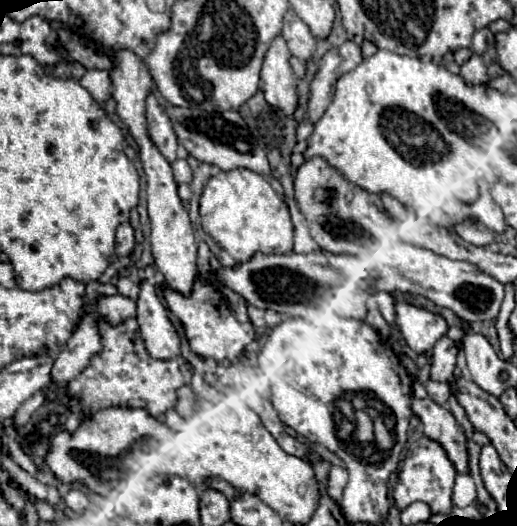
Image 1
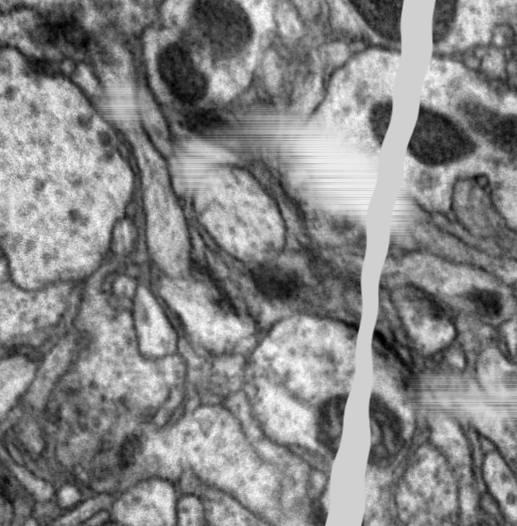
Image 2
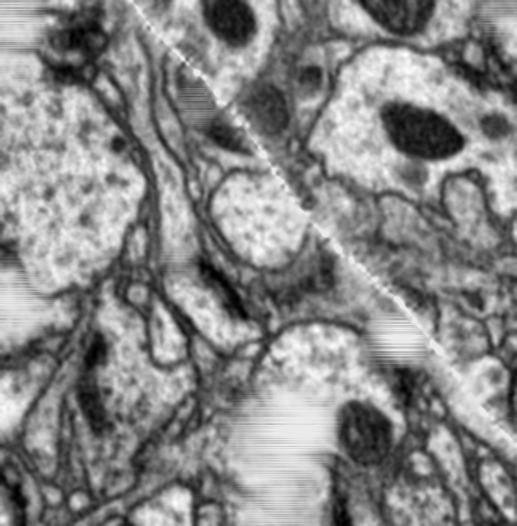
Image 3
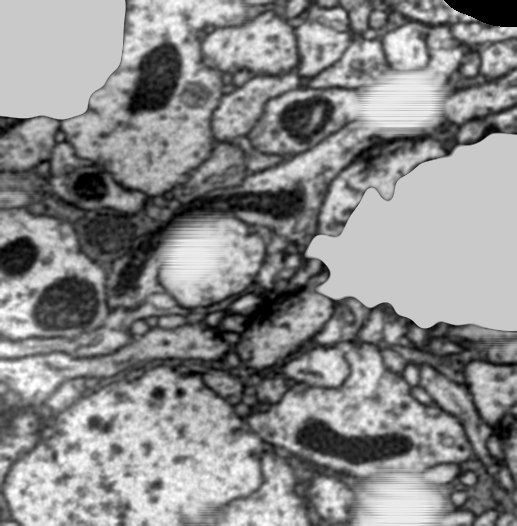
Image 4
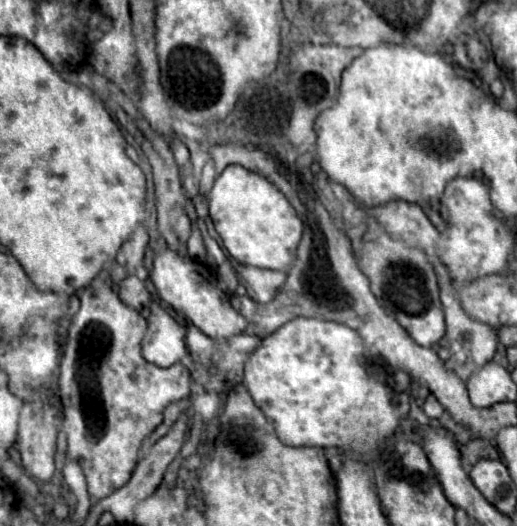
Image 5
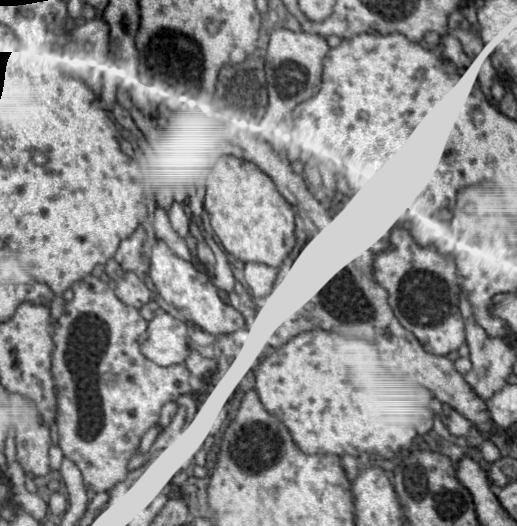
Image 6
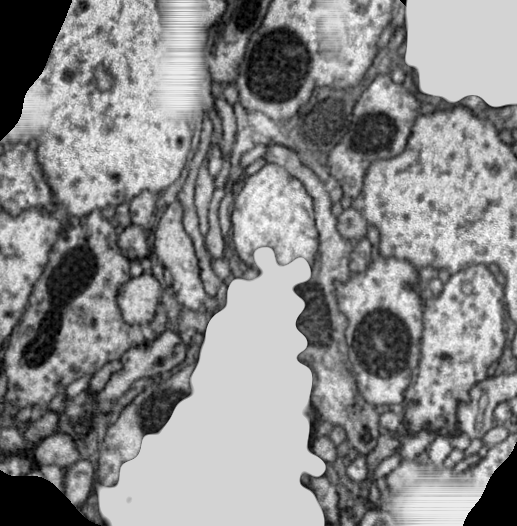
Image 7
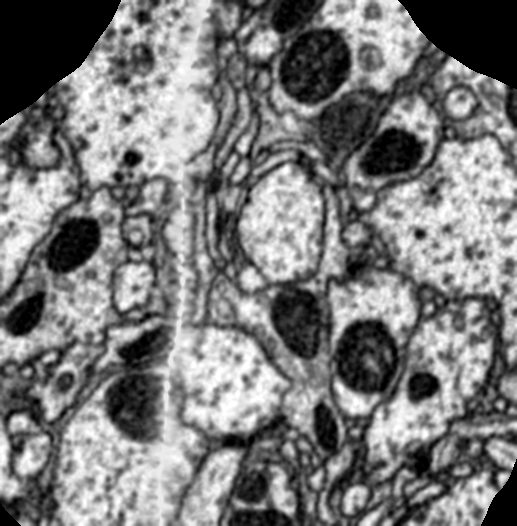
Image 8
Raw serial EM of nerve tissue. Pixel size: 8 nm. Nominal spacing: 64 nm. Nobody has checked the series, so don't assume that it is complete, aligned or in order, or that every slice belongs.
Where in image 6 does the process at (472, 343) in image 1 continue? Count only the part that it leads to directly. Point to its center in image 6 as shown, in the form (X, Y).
(509, 407)

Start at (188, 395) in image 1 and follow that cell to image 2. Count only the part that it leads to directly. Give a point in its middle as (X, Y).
(177, 398)

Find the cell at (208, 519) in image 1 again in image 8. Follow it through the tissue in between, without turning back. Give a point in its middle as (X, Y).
(29, 460)

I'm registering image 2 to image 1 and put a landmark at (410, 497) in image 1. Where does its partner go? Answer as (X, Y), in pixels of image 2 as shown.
(417, 502)

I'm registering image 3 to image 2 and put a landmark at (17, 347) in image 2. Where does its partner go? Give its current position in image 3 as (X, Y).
(34, 353)

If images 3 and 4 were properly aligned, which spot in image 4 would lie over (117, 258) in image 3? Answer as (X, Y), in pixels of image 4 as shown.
(231, 406)

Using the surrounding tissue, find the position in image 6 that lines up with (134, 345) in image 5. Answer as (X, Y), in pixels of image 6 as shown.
(131, 341)

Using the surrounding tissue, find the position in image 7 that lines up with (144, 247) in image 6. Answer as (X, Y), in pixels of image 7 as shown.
(161, 205)

